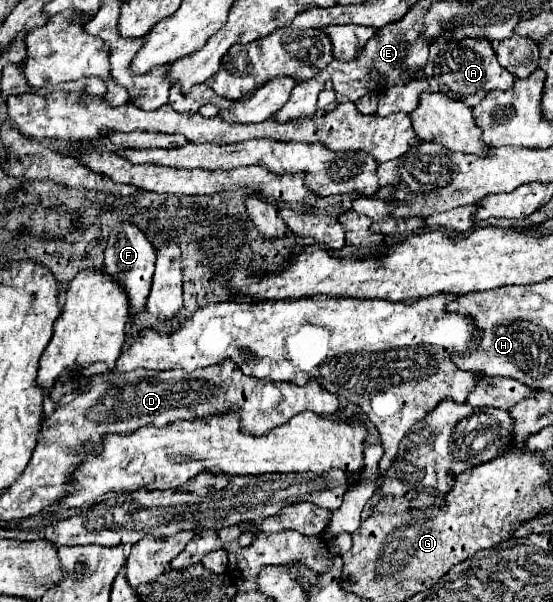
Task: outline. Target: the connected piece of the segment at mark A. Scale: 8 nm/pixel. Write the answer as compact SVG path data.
M482 40L444 42L438 48L438 54L434 58L434 76L432 78L436 80L442 94L464 102L470 108L474 108L488 92L510 90L514 86L514 76L498 64L490 42L482 42Z

